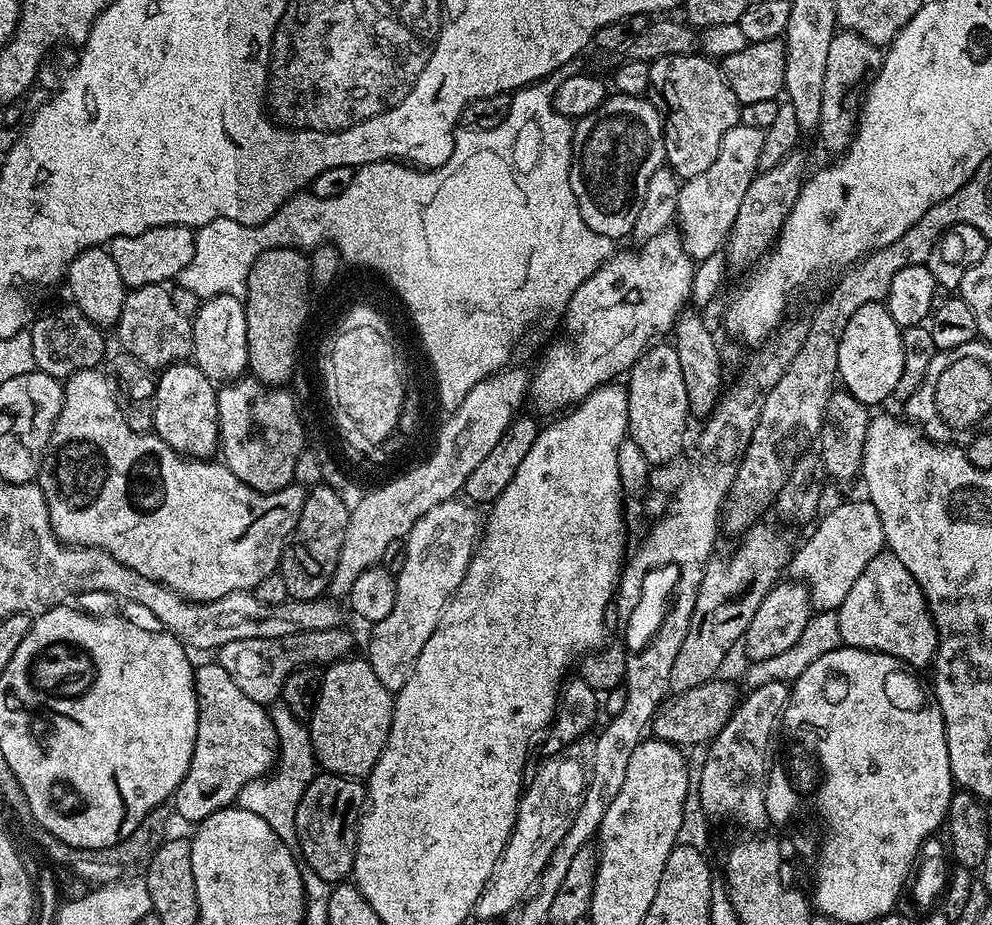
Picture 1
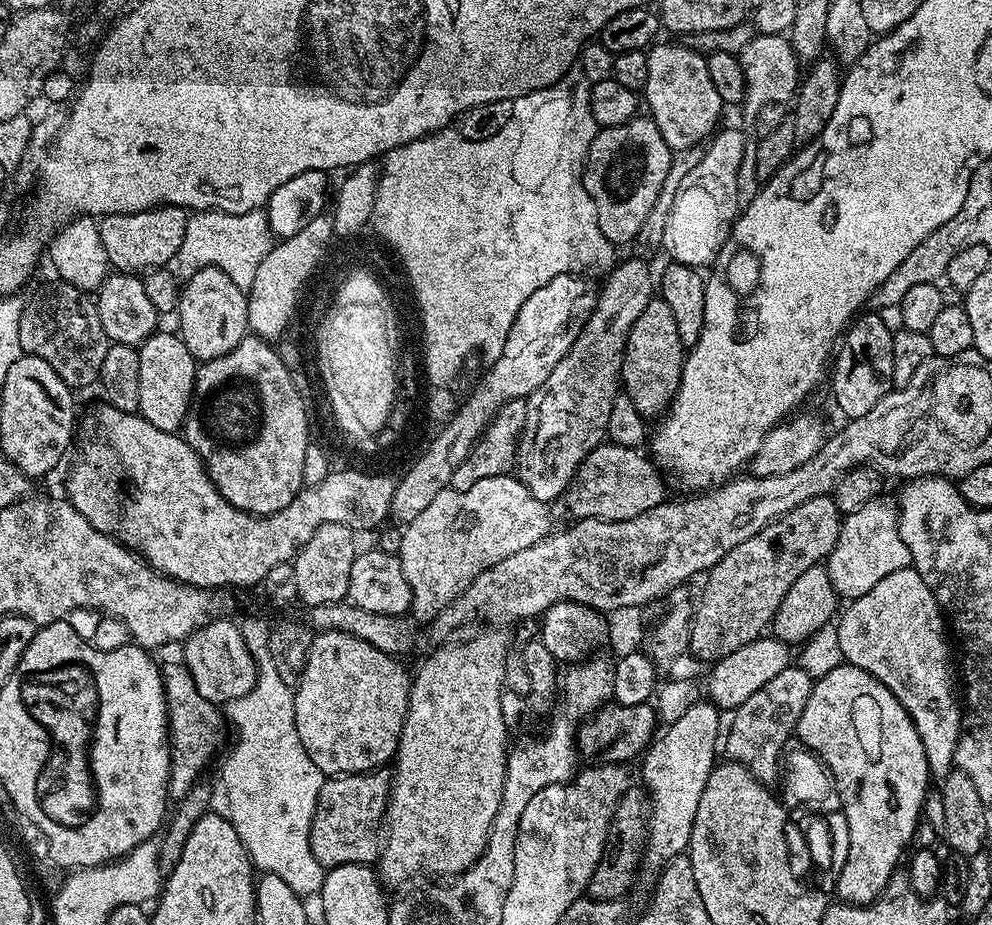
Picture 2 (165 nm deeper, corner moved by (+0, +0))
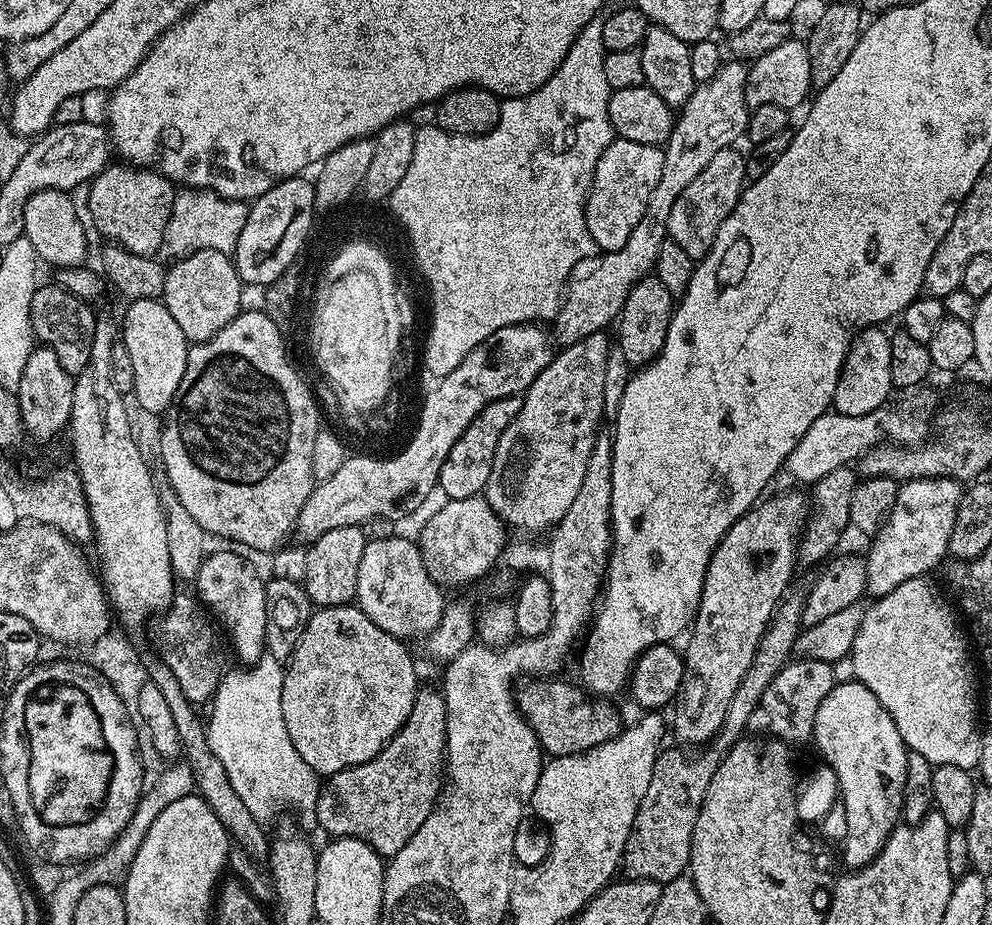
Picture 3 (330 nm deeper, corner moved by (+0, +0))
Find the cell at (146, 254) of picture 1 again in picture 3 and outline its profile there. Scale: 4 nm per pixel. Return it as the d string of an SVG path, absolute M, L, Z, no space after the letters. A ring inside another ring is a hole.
M109 166L96 175L95 180L87 185L88 212L96 223L96 228L105 237L105 241L120 244L134 254L155 257L156 251L164 248L164 235L168 219L172 213L172 203L176 197L177 189L172 181L166 179L161 172L154 172L151 168L138 168L135 166Z

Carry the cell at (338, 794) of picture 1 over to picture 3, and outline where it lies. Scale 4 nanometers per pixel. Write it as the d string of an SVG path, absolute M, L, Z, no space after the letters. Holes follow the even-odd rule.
M417 687L416 697L414 698L414 706L410 710L410 714L406 718L406 722L398 730L398 734L394 734L394 738L389 744L380 751L377 756L370 758L370 762L362 762L358 766L350 766L341 772L335 772L333 776L327 777L323 781L322 787L319 789L319 796L316 802L314 817L326 831L329 837L339 838L341 836L349 836L355 840L366 842L376 853L382 858L390 858L394 854L398 854L398 850L402 850L402 846L406 846L406 842L410 842L410 838L414 838L414 834L418 830L418 826L422 826L422 822L426 822L426 818L431 814L432 809L436 806L436 801L442 795L442 783L440 784L440 776L446 772L446 749L448 747L448 711L446 710L446 702L444 701L444 693L439 687L424 688Z

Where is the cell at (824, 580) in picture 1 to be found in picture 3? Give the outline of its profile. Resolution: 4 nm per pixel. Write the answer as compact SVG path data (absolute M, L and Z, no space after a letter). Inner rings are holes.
M931 476L917 480L903 481L896 489L896 501L889 510L888 517L879 532L871 537L872 544L866 551L866 578L868 579L867 595L879 598L890 594L894 586L900 586L910 578L927 577L949 555L948 543L954 530L954 518L958 514L962 484L959 480L951 480L948 476Z

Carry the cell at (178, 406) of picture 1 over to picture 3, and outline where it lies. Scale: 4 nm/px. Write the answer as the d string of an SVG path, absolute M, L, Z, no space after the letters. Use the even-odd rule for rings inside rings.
M134 300L127 305L122 320L122 339L134 362L132 392L144 412L163 414L172 405L174 394L186 374L186 358L190 341L182 334L182 326L174 322L174 314L160 300Z

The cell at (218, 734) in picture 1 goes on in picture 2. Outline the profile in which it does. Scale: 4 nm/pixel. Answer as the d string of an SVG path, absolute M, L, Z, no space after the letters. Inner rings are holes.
M163 661L162 675L164 700L168 704L168 743L172 749L168 795L179 802L211 762L212 748L219 746L220 731L224 724L226 728L226 716L217 705L198 694L194 678L182 662Z

